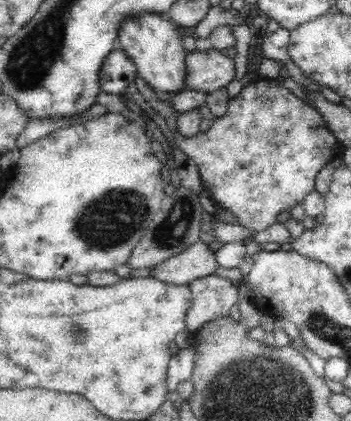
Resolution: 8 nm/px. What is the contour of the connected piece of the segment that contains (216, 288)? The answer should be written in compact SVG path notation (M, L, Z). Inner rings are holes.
M205 276L189 284L193 294L191 308L187 312L187 332L197 332L201 326L225 318L239 302L239 288L221 276Z

